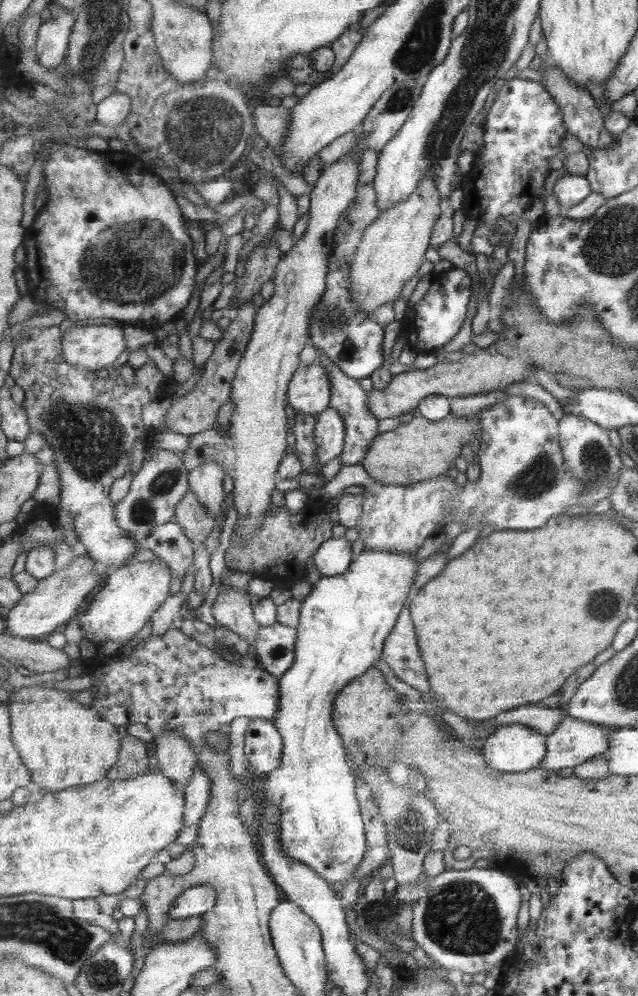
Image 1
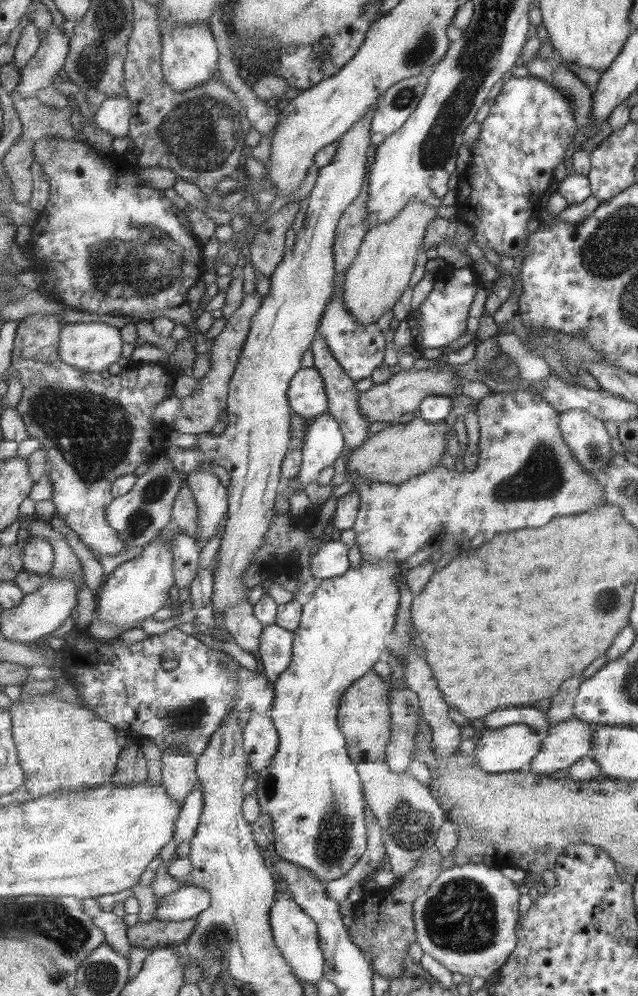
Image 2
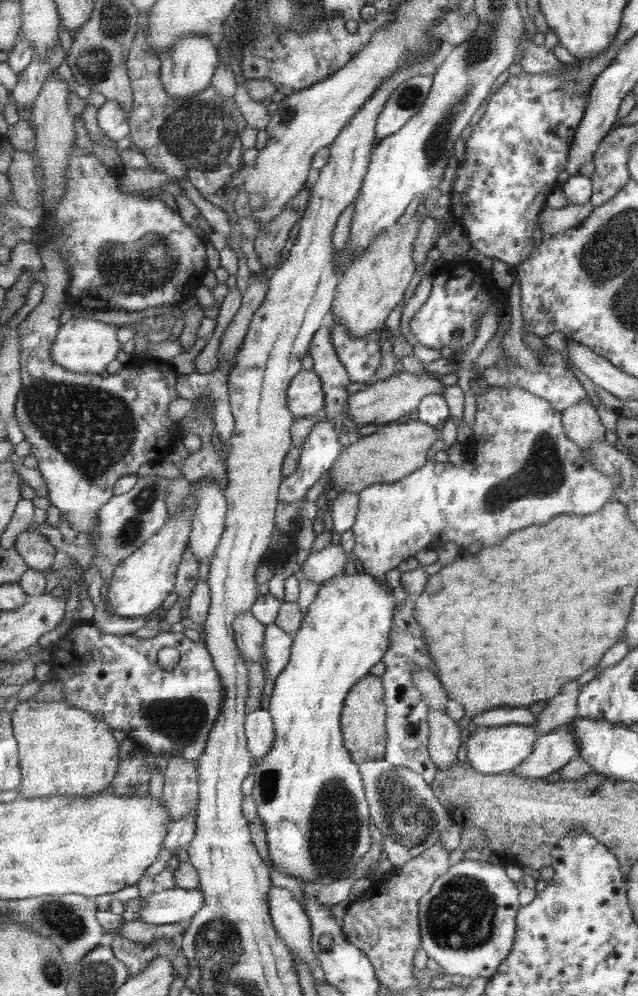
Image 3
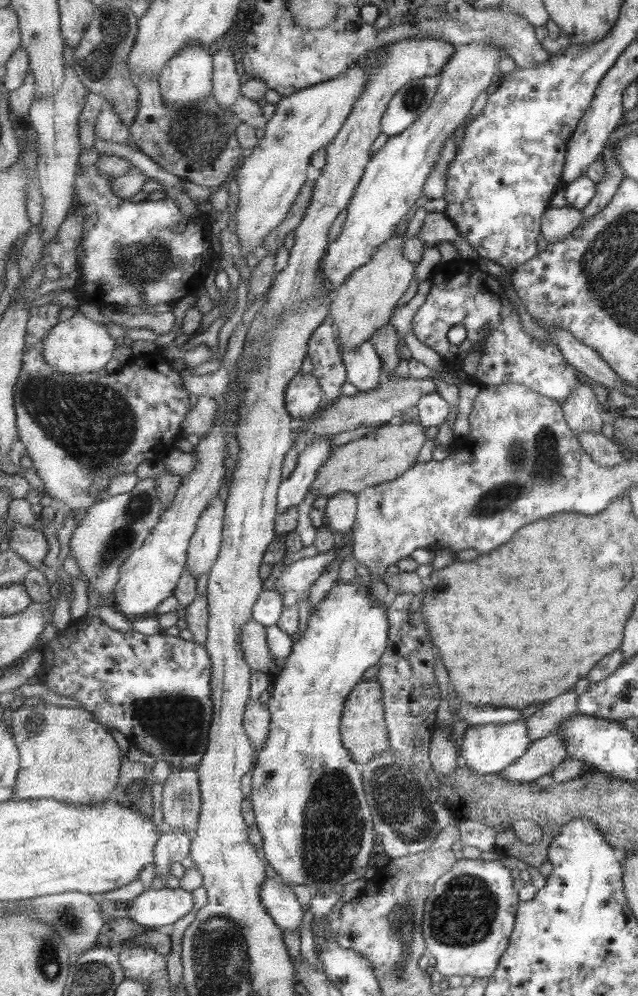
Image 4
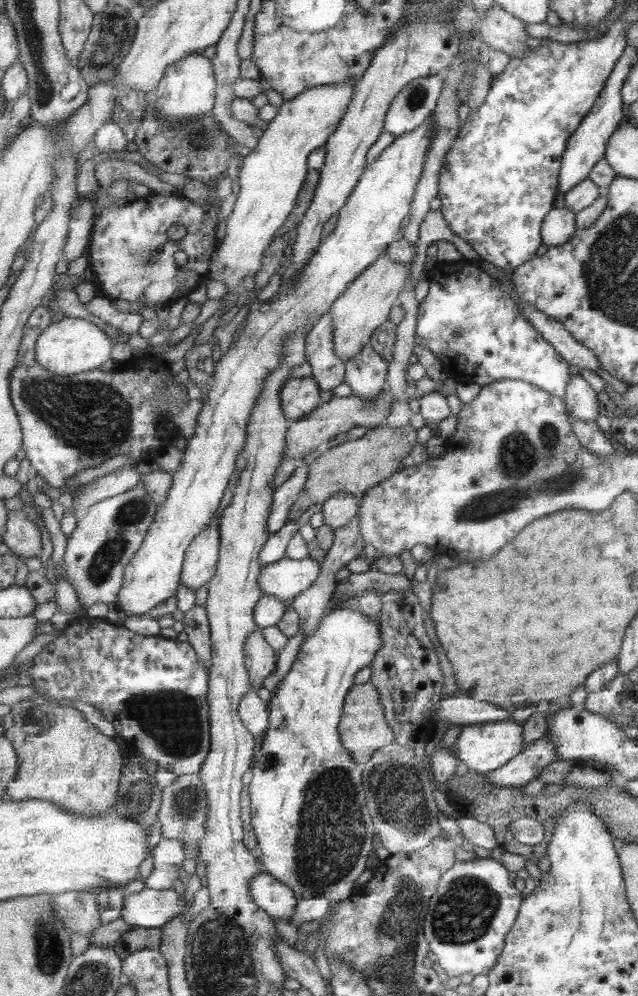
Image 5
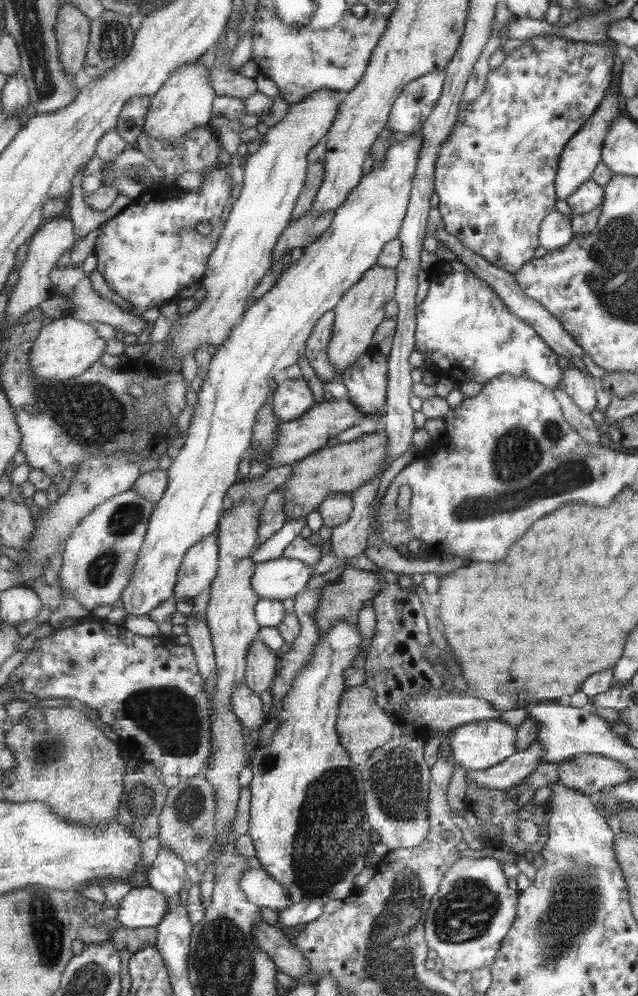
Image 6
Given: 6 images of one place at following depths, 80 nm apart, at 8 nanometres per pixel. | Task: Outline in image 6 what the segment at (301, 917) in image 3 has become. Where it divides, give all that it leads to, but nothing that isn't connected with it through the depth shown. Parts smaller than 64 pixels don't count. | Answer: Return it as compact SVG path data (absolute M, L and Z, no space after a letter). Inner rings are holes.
M262 866L245 869L240 878L240 885L248 899L257 906L271 907L273 910L281 912L293 903L290 901L285 887Z

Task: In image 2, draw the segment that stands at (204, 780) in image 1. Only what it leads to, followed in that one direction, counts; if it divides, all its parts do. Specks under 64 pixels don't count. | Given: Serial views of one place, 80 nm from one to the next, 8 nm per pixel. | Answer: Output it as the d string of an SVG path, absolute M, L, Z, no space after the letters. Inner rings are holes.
M198 782L192 794L190 794L188 799L184 802L181 812L179 813L174 832L174 840L177 842L191 842L192 838L198 832L197 827L201 822L203 807L204 794L202 784Z

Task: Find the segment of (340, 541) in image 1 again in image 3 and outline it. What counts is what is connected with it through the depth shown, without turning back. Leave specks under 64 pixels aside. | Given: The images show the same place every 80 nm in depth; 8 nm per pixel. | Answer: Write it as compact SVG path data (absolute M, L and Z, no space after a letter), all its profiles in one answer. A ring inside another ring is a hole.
M329 546L319 552L310 552L308 558L301 564L300 573L297 570L295 577L302 574L307 580L317 584L324 584L329 579L343 574L347 565L347 554L341 546Z

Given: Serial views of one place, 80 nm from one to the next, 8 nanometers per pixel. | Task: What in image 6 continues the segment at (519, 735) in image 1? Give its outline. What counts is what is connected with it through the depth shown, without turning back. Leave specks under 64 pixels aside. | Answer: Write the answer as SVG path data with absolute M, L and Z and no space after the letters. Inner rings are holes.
M485 719L464 724L451 730L450 747L457 766L472 770L485 770L501 764L517 754L517 728L501 719Z

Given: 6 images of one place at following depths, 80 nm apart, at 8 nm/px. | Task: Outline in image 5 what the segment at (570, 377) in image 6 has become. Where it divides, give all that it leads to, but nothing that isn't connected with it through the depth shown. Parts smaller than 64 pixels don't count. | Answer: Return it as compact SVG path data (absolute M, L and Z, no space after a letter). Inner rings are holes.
M576 370L568 384L565 400L569 416L573 415L586 421L595 421L599 416L597 392Z

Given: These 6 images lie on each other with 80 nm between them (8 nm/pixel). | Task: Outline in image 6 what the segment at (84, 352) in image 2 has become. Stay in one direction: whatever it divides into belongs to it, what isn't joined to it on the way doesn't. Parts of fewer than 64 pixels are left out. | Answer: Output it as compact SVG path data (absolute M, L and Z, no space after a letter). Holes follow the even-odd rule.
M71 316L55 319L42 328L30 352L30 368L34 376L45 381L65 381L84 375L103 356L107 348L92 323Z

